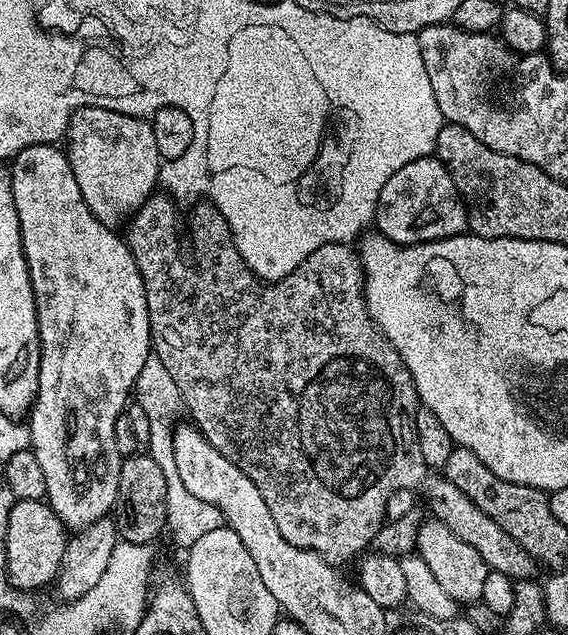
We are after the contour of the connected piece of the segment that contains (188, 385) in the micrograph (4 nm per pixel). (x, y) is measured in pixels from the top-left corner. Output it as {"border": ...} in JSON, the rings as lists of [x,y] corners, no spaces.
{"border":[[[153,194],[148,201],[142,205],[138,211],[127,221],[126,239],[128,249],[134,254],[134,262],[139,266],[142,274],[142,282],[146,290],[146,306],[148,307],[148,321],[152,327],[152,346],[151,351],[162,360],[170,375],[174,378],[174,383],[181,392],[181,402],[190,417],[191,423],[200,431],[230,462],[237,464],[242,471],[254,482],[254,486],[260,488],[262,498],[266,498],[266,507],[274,517],[274,526],[278,526],[278,534],[290,542],[290,546],[298,546],[318,554],[328,564],[341,566],[347,560],[355,561],[373,543],[374,530],[385,523],[386,517],[384,507],[386,502],[396,492],[415,492],[421,497],[428,499],[428,508],[433,517],[441,520],[450,530],[454,530],[454,535],[462,538],[462,542],[474,546],[478,554],[482,554],[482,562],[486,562],[489,570],[498,574],[506,574],[513,582],[518,580],[531,580],[537,574],[538,562],[494,518],[490,518],[454,482],[450,482],[448,477],[439,471],[428,467],[422,458],[422,450],[418,447],[418,430],[416,429],[416,414],[418,411],[418,397],[416,387],[412,381],[410,370],[402,362],[398,350],[387,338],[383,336],[375,322],[370,318],[368,307],[364,301],[364,268],[360,265],[360,253],[355,247],[347,243],[327,244],[310,258],[302,262],[286,278],[275,282],[265,282],[246,266],[242,254],[232,237],[230,226],[226,218],[213,204],[200,202],[188,216],[188,240],[180,244],[180,212],[177,201],[167,194]]]}

